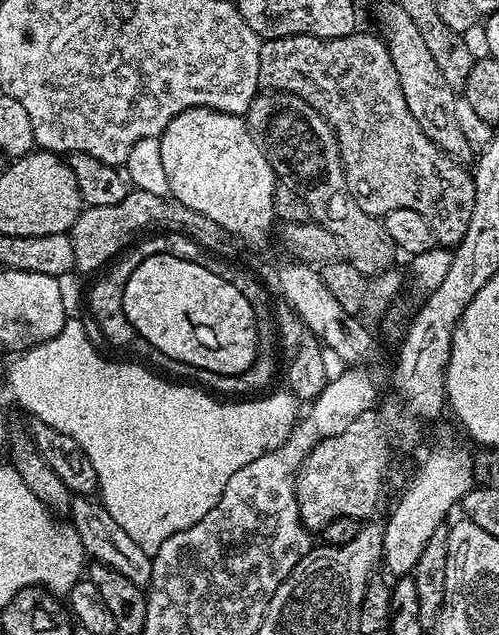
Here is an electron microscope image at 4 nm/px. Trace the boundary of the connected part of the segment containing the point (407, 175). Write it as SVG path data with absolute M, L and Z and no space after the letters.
M360 29L346 37L334 37L333 39L323 39L313 35L291 35L281 39L265 39L260 44L260 85L261 88L273 91L291 91L292 94L302 97L311 107L324 114L324 118L332 126L332 132L336 134L342 165L346 173L348 192L352 194L354 201L358 201L358 205L363 211L382 217L386 213L390 213L390 209L414 209L416 212L422 213L422 217L426 217L426 222L430 225L430 229L434 229L434 237L441 247L455 248L456 244L462 241L462 237L466 237L466 228L470 225L470 213L474 209L472 172L463 162L451 159L445 151L438 149L438 145L434 145L434 141L430 141L426 137L426 133L422 133L418 121L414 121L414 113L410 113L410 109L406 105L406 97L402 97L402 85L398 85L398 73L394 69L394 61L390 61L388 47L379 34L367 35L363 29Z

